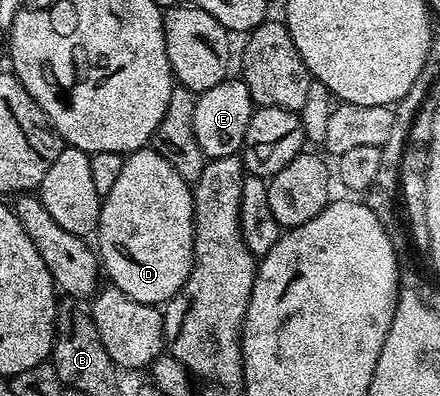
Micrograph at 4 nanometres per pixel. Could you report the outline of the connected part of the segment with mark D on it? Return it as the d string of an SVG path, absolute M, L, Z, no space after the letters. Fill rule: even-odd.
M157 151L131 152L118 181L100 204L98 258L103 274L112 278L111 286L122 289L134 301L167 304L180 294L192 272L195 232L192 187Z

